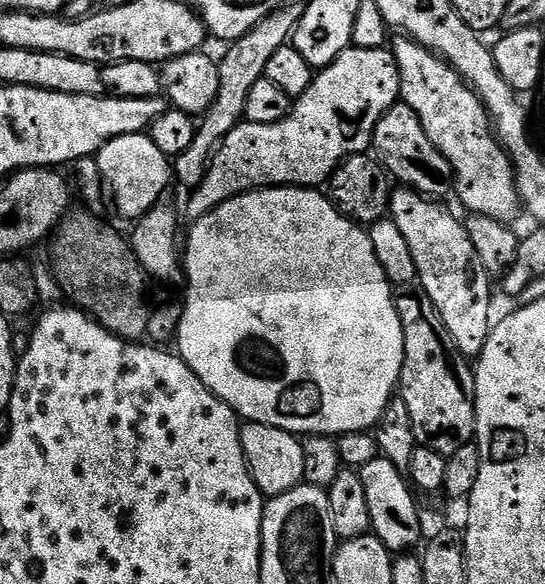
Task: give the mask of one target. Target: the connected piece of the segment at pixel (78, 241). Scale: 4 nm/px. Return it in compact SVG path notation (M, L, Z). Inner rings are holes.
M88 210L83 211L73 211L65 216L59 225L58 235L51 241L51 244L53 243L53 260L50 260L50 267L60 286L60 291L65 297L68 295L72 299L69 301L75 307L91 316L119 340L125 342L143 341L148 336L148 317L150 315L150 307L148 308L149 277L132 252L132 245L126 236L123 236L118 229L111 228L106 221L99 220L99 215Z

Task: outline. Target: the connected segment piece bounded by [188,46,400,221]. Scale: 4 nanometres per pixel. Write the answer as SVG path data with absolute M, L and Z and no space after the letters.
M350 46L333 64L319 69L312 77L310 90L295 97L292 112L282 122L250 124L241 122L226 134L220 147L208 164L206 178L197 188L191 189L188 212L193 221L210 214L226 201L262 188L310 188L327 185L339 164L350 156L359 156L369 151L372 135L378 122L400 100L400 71L396 59L387 47L366 50Z

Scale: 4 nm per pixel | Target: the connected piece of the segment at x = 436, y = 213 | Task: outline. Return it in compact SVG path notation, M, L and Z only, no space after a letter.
M397 187L388 203L390 219L396 223L410 248L410 254L416 263L418 284L422 291L434 302L446 330L454 338L458 350L469 358L479 357L480 351L486 346L490 323L488 315L492 312L492 288L488 285L490 274L482 266L478 254L474 250L474 242L470 242L470 234L463 223L460 224L443 208L443 203L427 196L421 196L412 188Z

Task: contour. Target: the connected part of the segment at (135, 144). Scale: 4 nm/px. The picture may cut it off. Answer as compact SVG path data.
M143 132L126 134L106 142L98 153L101 174L107 191L112 192L116 208L130 222L136 222L156 204L161 203L164 191L174 180L174 164L158 146L154 146L151 135Z

